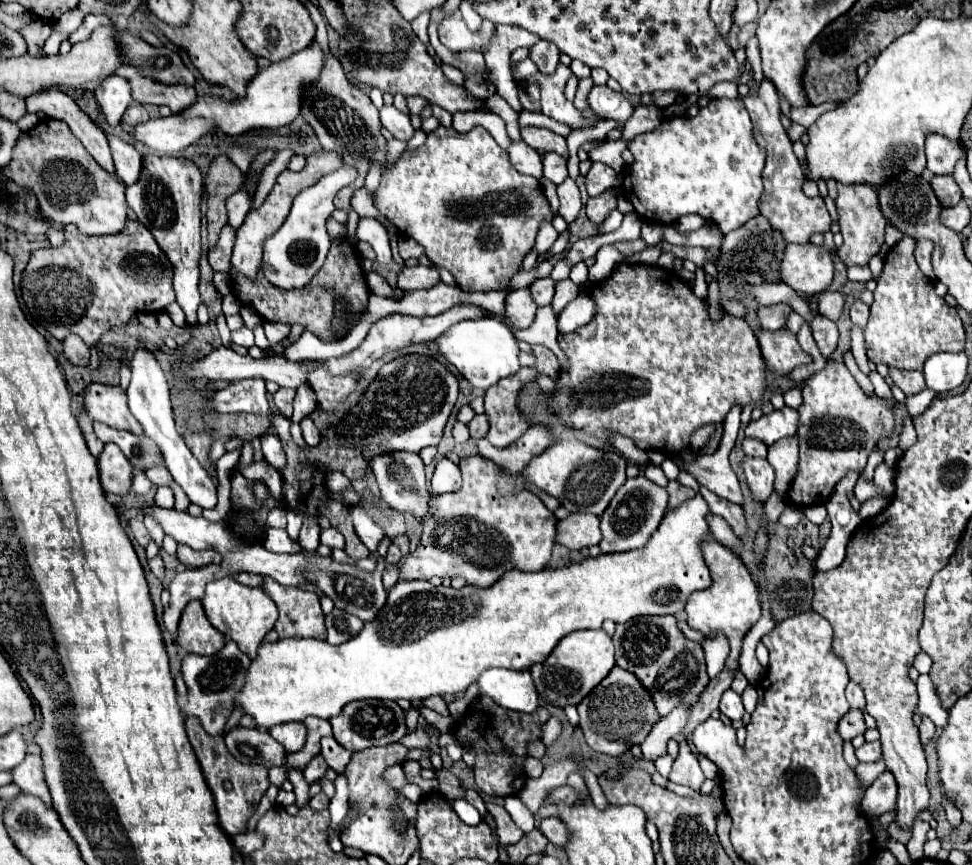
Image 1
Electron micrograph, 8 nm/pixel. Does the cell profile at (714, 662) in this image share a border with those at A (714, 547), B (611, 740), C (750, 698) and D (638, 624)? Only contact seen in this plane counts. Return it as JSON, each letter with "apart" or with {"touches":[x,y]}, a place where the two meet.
{"A":{"touches":[726,641]},"B":"apart","C":"apart","D":{"touches":[705,661]}}

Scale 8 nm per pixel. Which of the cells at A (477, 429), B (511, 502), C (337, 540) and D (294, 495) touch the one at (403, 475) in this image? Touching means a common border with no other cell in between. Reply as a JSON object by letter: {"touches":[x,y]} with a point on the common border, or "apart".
{"A":"apart","B":{"touches":[430,509]},"C":"apart","D":{"touches":[390,453]}}

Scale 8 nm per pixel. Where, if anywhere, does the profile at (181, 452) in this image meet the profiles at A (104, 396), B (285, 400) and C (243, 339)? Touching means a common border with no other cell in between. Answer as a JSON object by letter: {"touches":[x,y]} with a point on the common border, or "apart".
{"A":{"touches":[133,414]},"B":"apart","C":"apart"}

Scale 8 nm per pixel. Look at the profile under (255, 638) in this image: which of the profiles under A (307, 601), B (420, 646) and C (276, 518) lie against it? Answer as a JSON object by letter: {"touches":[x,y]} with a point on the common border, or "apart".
{"A":{"touches":[274,605]},"B":{"touches":[257,650]},"C":"apart"}

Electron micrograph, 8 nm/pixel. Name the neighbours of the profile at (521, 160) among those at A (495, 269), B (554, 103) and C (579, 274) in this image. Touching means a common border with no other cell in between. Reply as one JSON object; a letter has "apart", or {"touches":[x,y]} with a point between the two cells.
{"A":{"touches":[518,170]},"B":"apart","C":"apart"}

